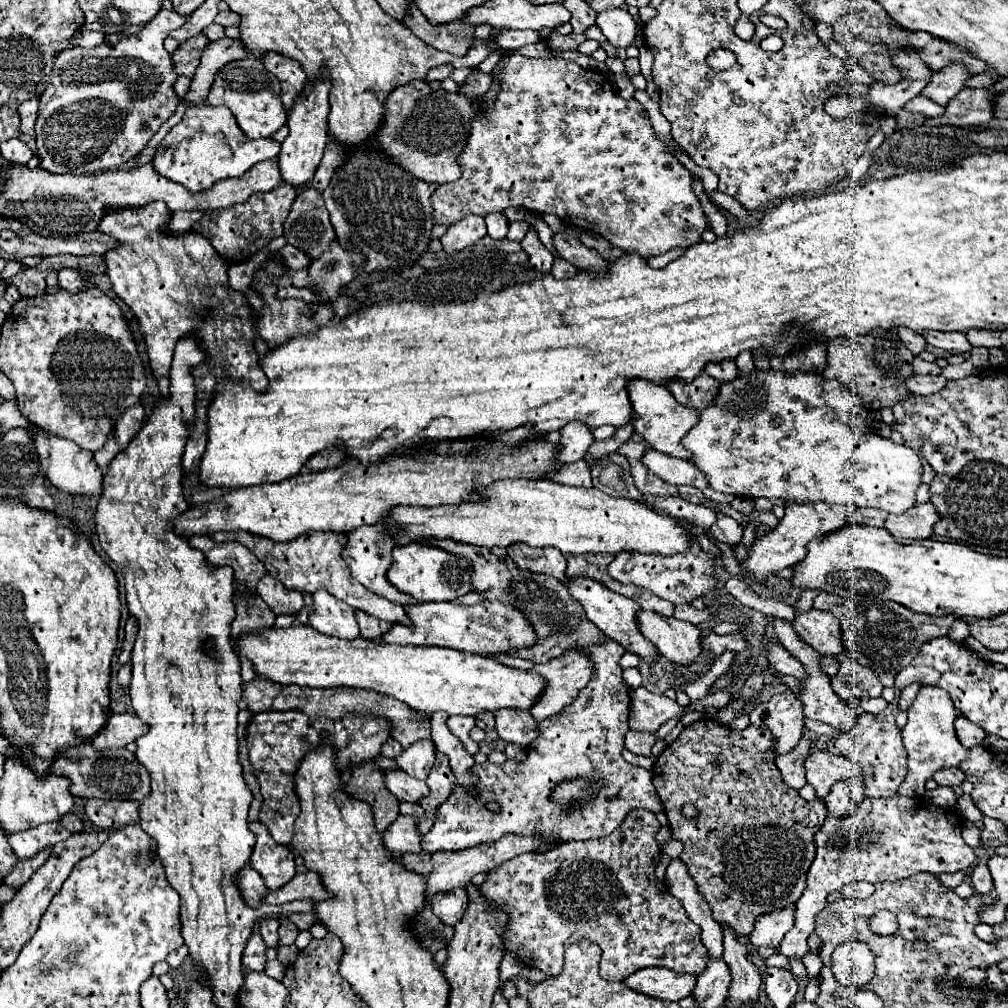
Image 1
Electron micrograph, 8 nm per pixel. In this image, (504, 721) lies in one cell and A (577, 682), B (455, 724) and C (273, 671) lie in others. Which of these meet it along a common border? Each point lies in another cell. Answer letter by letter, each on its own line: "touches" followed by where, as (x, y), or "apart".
A: touches (533, 717)
B: apart
C: touches (512, 708)

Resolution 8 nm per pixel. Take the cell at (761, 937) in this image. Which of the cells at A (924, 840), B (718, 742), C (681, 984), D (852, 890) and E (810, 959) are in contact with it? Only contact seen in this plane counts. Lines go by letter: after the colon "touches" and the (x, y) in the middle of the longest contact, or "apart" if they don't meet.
A: touches (791, 928)
B: touches (768, 913)
C: apart
D: apart
E: apart

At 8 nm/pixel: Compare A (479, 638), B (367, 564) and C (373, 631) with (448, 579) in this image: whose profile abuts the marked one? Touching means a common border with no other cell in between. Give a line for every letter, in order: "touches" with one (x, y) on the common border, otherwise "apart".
A: touches (435, 601)
B: touches (393, 584)
C: apart

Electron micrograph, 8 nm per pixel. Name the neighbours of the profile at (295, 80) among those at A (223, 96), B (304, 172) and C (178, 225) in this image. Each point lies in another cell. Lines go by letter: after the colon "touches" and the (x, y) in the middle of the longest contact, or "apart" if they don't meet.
A: touches (279, 85)
B: touches (297, 97)
C: apart

